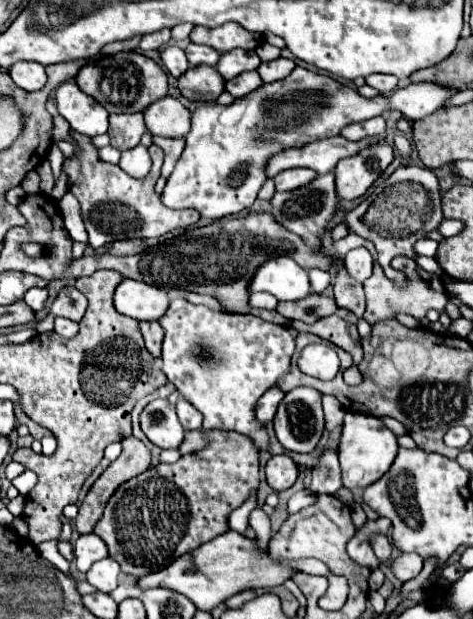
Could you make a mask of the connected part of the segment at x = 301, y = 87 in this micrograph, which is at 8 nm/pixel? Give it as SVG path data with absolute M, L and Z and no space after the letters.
M295 67L293 73L277 83L265 83L257 91L237 99L233 105L203 103L191 115L191 131L181 159L171 173L161 199L171 209L197 209L201 217L221 219L241 213L253 205L257 191L265 183L265 163L285 147L301 147L317 139L335 137L339 131L357 121L383 113L385 105L403 113L409 121L435 113L457 91L435 83L411 83L391 97L361 97L355 89L339 81Z

